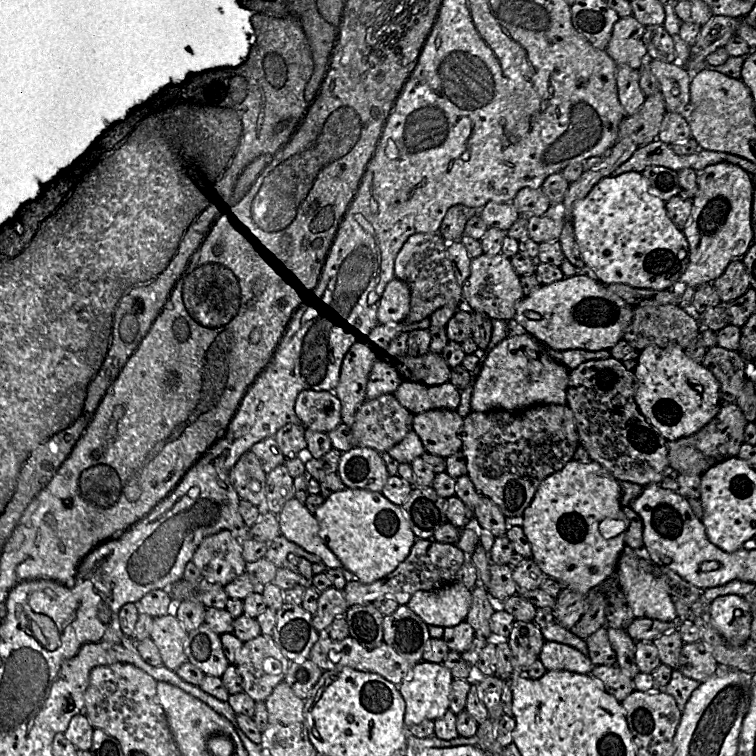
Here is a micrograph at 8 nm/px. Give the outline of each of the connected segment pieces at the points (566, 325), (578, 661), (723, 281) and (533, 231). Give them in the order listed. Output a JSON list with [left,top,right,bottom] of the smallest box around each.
[[508,273,633,351],[539,641,594,674],[713,261,750,302],[528,205,565,244]]

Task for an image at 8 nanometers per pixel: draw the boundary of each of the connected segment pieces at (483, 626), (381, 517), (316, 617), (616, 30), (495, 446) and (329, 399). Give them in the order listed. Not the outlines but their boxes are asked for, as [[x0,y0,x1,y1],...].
[[467,585,502,640],[314,488,416,583],[312,587,348,633],[605,15,651,70],[461,356,669,517],[295,391,341,433]]

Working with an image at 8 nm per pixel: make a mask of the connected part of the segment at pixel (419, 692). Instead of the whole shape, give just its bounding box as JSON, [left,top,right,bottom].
[398,661,454,737]

